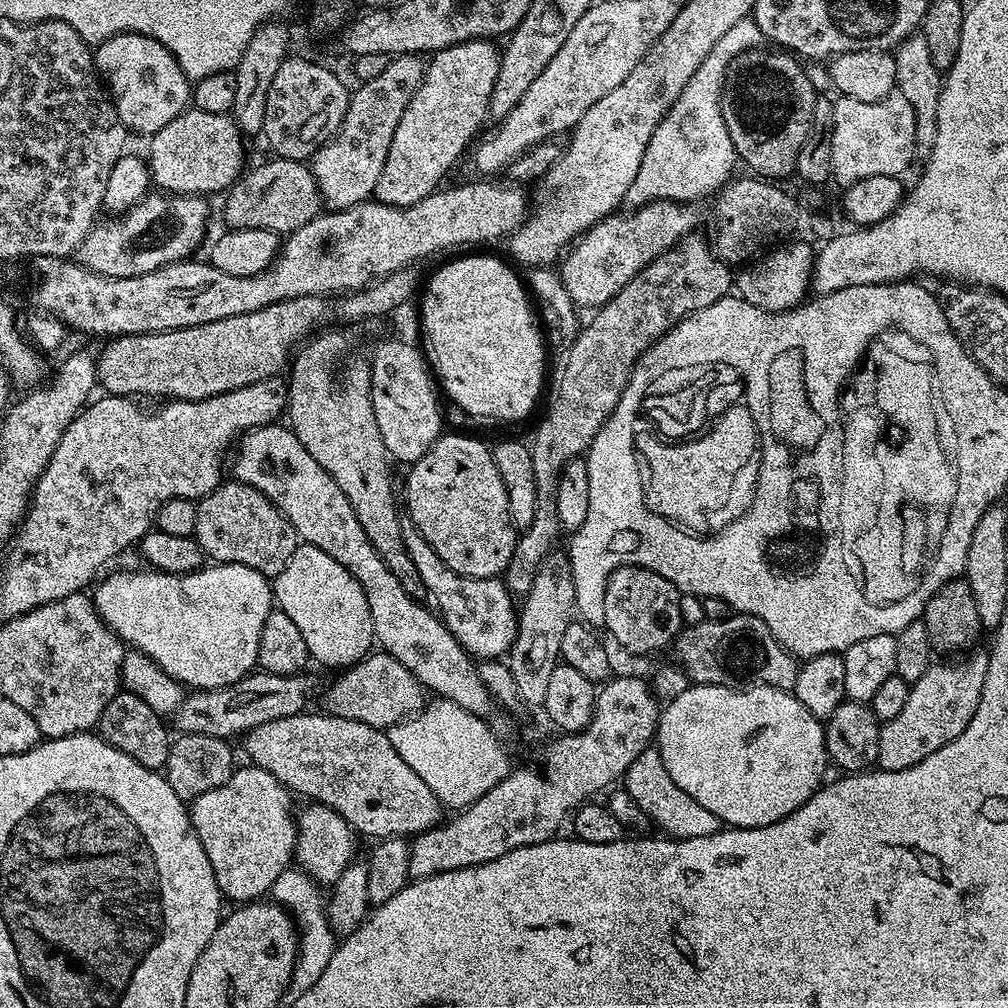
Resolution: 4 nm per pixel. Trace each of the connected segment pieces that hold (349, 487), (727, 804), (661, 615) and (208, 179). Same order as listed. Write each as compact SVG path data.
M328 330L317 331L315 335L313 335L311 338L303 341L303 343L301 343L299 347L295 349L294 355L291 357L290 368L292 366L292 373L290 373L289 376L286 376L286 417L288 416L288 420L289 420L289 421L287 420L287 423L290 425L292 433L294 433L298 438L298 442L302 442L302 446L306 446L306 450L310 450L310 454L314 458L314 462L318 462L318 466L322 466L322 470L326 470L326 474L330 474L330 478L334 478L334 482L338 482L338 490L342 490L342 494L346 494L346 498L350 502L350 507L353 508L354 514L358 514L358 522L362 522L362 530L366 530L366 538L370 538L370 542L374 546L374 550L378 550L378 554L382 558L382 562L386 562L386 566L389 568L389 570L392 571L392 573L394 574L394 578L398 578L398 582L400 583L400 585L403 586L403 588L406 589L406 591L408 591L408 593L411 596L419 597L421 595L420 592L422 592L422 585L420 582L420 573L416 571L414 562L410 558L410 554L408 553L408 551L406 550L406 546L404 545L404 539L402 538L402 526L400 525L400 522L402 519L402 512L401 512L401 509L400 509L400 512L398 509L396 509L396 500L398 504L397 495L395 498L395 496L392 494L392 470L388 466L388 464L390 465L390 457L388 455L388 451L386 450L386 446L382 442L382 430L378 430L378 422L374 418L374 406L372 405L372 369L370 367L369 361L366 359L366 356L363 356L363 354L360 353L359 350L356 349L354 345L352 345L352 340L350 337L347 336L346 333L324 332L324 331L328 331Z
M692 684L682 694L678 694L678 698L669 700L663 705L660 720L656 724L654 746L660 752L662 766L666 766L666 771L670 774L670 778L674 778L676 785L681 790L686 790L686 794L690 794L690 798L694 798L694 802L706 806L706 810L710 810L710 814L714 814L720 820L721 825L734 828L770 826L782 818L794 814L794 810L798 810L798 806L802 806L822 787L824 772L830 767L824 741L824 724L814 714L810 714L810 710L806 710L806 706L802 706L802 702L798 702L796 695L792 692L783 692L781 688L757 688L755 686L727 688L713 684Z
M616 568L606 582L604 628L636 656L660 652L680 634L680 589L648 568Z
M194 106L180 112L174 122L166 122L150 138L146 153L150 180L161 193L195 196L232 187L245 171L245 137L228 114L210 114Z

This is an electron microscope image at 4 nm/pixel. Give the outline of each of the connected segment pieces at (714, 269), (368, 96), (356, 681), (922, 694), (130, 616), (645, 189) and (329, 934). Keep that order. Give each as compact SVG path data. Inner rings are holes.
M689 234L680 241L679 244L674 248L669 248L668 251L663 252L658 258L654 258L654 262L650 262L644 267L641 272L634 274L634 278L630 278L630 282L626 282L626 286L622 286L622 290L618 290L618 294L608 304L604 305L603 308L599 309L595 313L596 316L592 321L585 323L581 327L579 334L576 336L576 340L566 349L563 353L564 364L560 364L556 368L556 373L551 373L550 383L546 388L546 400L548 396L548 405L544 408L544 417L540 420L540 425L536 428L536 433L533 434L532 440L530 439L530 447L532 449L532 457L534 458L534 490L537 492L536 499L534 501L534 522L530 522L528 528L523 529L522 534L517 535L516 545L514 546L514 554L510 558L507 568L502 573L502 579L509 592L512 593L513 597L523 598L528 595L530 586L534 586L534 578L536 572L542 566L542 562L547 556L551 556L554 549L557 547L556 539L562 536L562 529L558 522L558 482L560 481L560 471L565 468L568 463L577 458L583 457L589 446L592 444L592 440L598 434L598 430L603 426L605 422L612 417L612 411L614 406L618 406L618 398L622 394L622 390L626 386L626 382L630 378L632 373L632 367L636 364L636 360L640 357L645 350L648 349L658 338L662 338L662 334L666 334L677 322L683 318L683 316L689 316L694 314L698 310L702 310L706 306L714 306L714 302L718 302L723 296L729 295L734 288L734 272L729 265L725 264L719 256L716 255L715 247L710 243L704 236L696 236L697 234Z
M419 55L393 56L389 59L386 70L382 70L382 74L378 74L378 78L363 81L359 85L360 89L357 92L355 89L351 93L346 118L342 122L339 132L310 158L310 167L320 191L320 199L329 209L339 210L365 203L375 193L378 186L378 174L382 174L382 166L386 166L390 142L394 142L394 130L398 126L410 98L422 82L425 67L425 61Z
M382 650L373 651L337 676L340 677L324 692L322 708L330 716L350 718L366 726L387 730L398 721L415 716L426 703L424 685L406 670L406 666L402 666L402 662Z
M975 652L963 658L949 659L952 660L949 664L932 663L926 674L910 686L906 707L895 718L881 723L876 764L883 771L906 770L922 762L922 758L930 758L934 750L942 750L942 746L954 742L954 738L970 726L970 718L974 718L974 710L978 710L978 702L982 698L988 669L988 652Z
M219 562L181 576L143 571L112 572L95 585L96 612L121 642L149 656L170 678L188 690L221 688L238 682L257 667L262 626L274 610L274 588L269 577L258 574L258 570L250 570L250 566Z
M745 18L734 22L718 42L714 42L714 47L710 49L710 54L702 58L702 66L694 70L694 75L690 77L690 82L682 86L682 94L670 106L670 110L658 122L654 134L650 138L650 146L646 146L646 154L642 154L642 166L638 166L638 175L634 177L634 182L630 182L630 190L626 197L627 203L632 206L649 204L655 200L679 200L681 202L692 202L699 196L715 194L733 179L738 157L736 147L730 138L730 130L726 130L726 122L722 118L720 109L720 95L724 93L724 75L730 66L730 62L743 57L750 48L759 48L762 44L760 30L756 21Z
M292 866L277 878L270 893L275 903L281 904L291 912L300 938L300 952L296 956L294 974L290 978L288 988L284 991L288 1000L293 1002L298 1002L298 998L302 998L302 994L306 994L306 990L310 990L310 986L314 986L318 978L322 978L322 973L325 972L326 965L330 963L338 943L337 935L328 924L326 900L323 895L320 897L320 892L322 892L321 885L317 884L311 876L300 871L299 867Z

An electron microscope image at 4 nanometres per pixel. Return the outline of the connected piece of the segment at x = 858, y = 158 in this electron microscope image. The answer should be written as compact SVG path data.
M893 90L878 102L858 102L840 96L832 105L834 130L830 138L832 180L847 186L874 174L903 177L918 152L914 109L900 91Z

